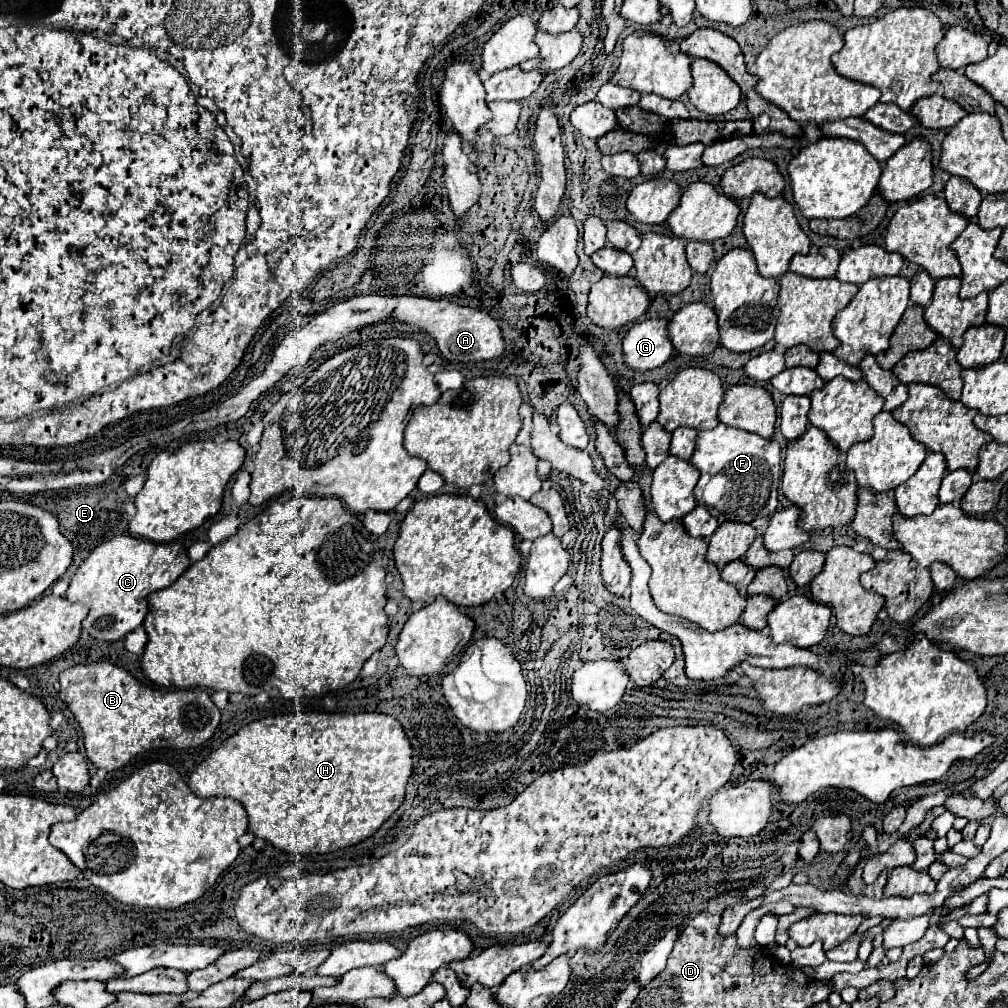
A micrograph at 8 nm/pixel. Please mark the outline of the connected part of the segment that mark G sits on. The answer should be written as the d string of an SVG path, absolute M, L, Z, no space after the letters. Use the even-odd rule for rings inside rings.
M649 318L633 324L627 336L623 338L625 364L641 372L665 364L675 350L673 344L669 342L667 328L669 328L667 318Z

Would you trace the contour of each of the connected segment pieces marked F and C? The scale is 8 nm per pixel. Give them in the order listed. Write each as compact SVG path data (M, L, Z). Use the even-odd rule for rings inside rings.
M721 422L713 430L699 432L697 444L695 438L697 430L693 428L673 430L669 452L683 460L691 458L691 464L701 472L701 478L695 486L697 504L707 506L707 510L719 522L753 522L755 518L769 518L771 514L775 514L779 506L777 494L781 482L781 448L777 442L765 440L757 434ZM719 476L723 478L721 486L717 488L715 494L709 494L713 490L707 488L709 482Z
M113 536L97 546L77 568L67 590L67 600L89 606L89 616L83 620L83 628L93 638L109 642L119 640L143 624L149 594L171 586L189 564L187 550L179 542L157 544L133 536Z

